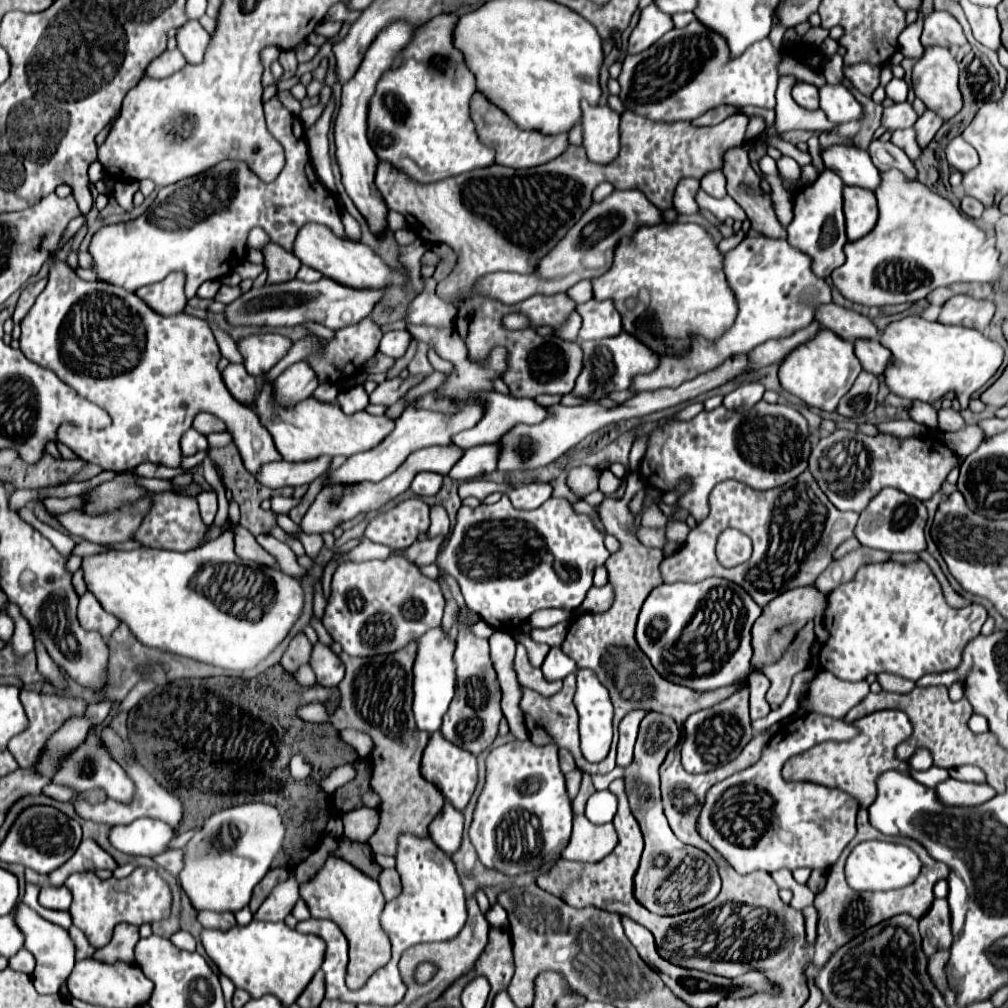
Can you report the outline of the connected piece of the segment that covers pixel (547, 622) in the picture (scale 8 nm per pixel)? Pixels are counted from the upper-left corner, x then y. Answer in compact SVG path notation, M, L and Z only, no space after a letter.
M548 608L548 610L538 610L534 612L530 618L528 618L528 624L532 628L550 628L550 626L556 626L558 622L566 622L570 618L570 612L568 610L554 610L554 608Z

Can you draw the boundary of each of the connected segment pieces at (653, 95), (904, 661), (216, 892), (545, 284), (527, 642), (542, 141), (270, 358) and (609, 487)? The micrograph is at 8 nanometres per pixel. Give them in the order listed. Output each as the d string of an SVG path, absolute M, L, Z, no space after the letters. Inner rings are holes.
M694 20L682 30L672 28L648 50L626 56L618 76L620 100L628 112L654 122L694 120L722 104L774 108L774 92L780 78L776 64L780 56L770 40L764 38L742 56L730 60L726 40Z
M894 560L882 564L866 564L850 582L838 586L838 590L832 590L826 600L826 614L830 616L830 636L826 644L820 648L818 662L822 670L832 672L836 678L850 682L864 680L870 672L898 674L916 682L918 678L932 672L954 670L960 664L962 648L980 634L980 628L988 616L982 604L970 604L962 610L948 606L936 576L922 560L906 564Z
M262 802L232 806L212 814L202 828L192 836L192 840L184 848L184 868L178 874L182 890L190 898L194 910L214 910L214 912L238 912L248 906L254 886L264 878L270 870L274 856L280 852L284 840L284 824L280 812ZM224 824L232 824L238 830L238 838L230 848L224 844L220 848L214 846L218 840L220 828Z
M614 190L606 200L592 204L590 210L582 214L580 222L568 230L566 238L562 238L562 242L558 242L558 246L554 246L554 250L550 250L546 258L542 258L534 274L486 274L486 278L478 282L478 294L490 294L490 298L500 298L502 304L518 304L530 298L530 294L566 292L580 280L604 274L612 264L614 246L620 242L620 238L630 236L640 226L652 226L660 222L660 210L640 190Z
M524 634L518 638L518 642L526 646L530 662L532 662L534 666L542 666L542 662L544 662L544 658L546 658L546 654L548 654L548 650L550 650L550 648L548 648L546 644L538 644L538 642L530 640L530 638L528 638L528 636L524 636Z
M478 92L470 100L470 116L472 116L472 122L476 126L480 142L496 150L496 164L502 164L502 166L510 166L510 168L534 168L538 164L546 164L546 162L554 160L568 146L568 136L566 134L546 136L542 132L520 130L500 108L496 108L492 102L488 102Z
M260 334L240 340L238 348L244 356L246 370L254 378L258 378L288 354L288 350L292 348L292 340L280 334Z
M604 470L604 472L602 472L602 476L600 476L600 484L598 484L598 490L600 490L604 496L612 496L620 486L622 486L622 480L616 478L610 470Z

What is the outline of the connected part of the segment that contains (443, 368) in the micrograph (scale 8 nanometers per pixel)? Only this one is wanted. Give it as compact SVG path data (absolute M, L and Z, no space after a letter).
M433 349L428 351L428 359L435 371L449 374L452 370L454 370L452 368L452 364L448 361L442 360Z

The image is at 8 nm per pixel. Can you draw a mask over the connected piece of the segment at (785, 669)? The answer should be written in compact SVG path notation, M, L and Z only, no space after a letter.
M809 621L798 632L798 638L794 638L794 644L790 644L788 650L784 650L782 658L776 664L762 668L762 674L770 680L770 690L766 692L766 702L770 702L770 706L780 706L784 702L788 688L792 684L792 676L808 666L812 642L814 642L814 623Z

